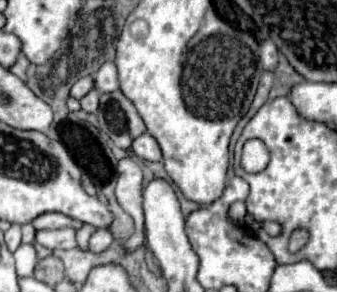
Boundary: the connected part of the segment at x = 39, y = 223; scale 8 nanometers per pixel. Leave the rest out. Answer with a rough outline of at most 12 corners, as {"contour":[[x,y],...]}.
{"contour":[[48,212],[38,216],[32,226],[36,230],[54,230],[74,226],[74,220]]}

